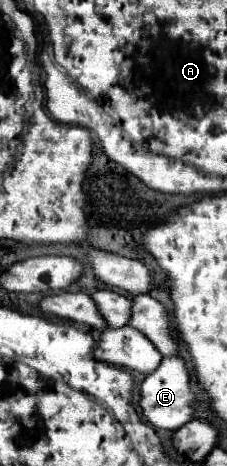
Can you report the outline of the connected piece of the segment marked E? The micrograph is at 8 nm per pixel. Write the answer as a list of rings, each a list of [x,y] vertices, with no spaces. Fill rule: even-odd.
[[[165,357],[161,361],[161,365],[143,379],[139,395],[141,395],[139,407],[141,407],[147,423],[151,423],[157,429],[175,431],[177,427],[181,427],[193,419],[195,397],[193,397],[193,391],[189,387],[187,367],[185,367],[183,359],[179,359],[179,357]]]

